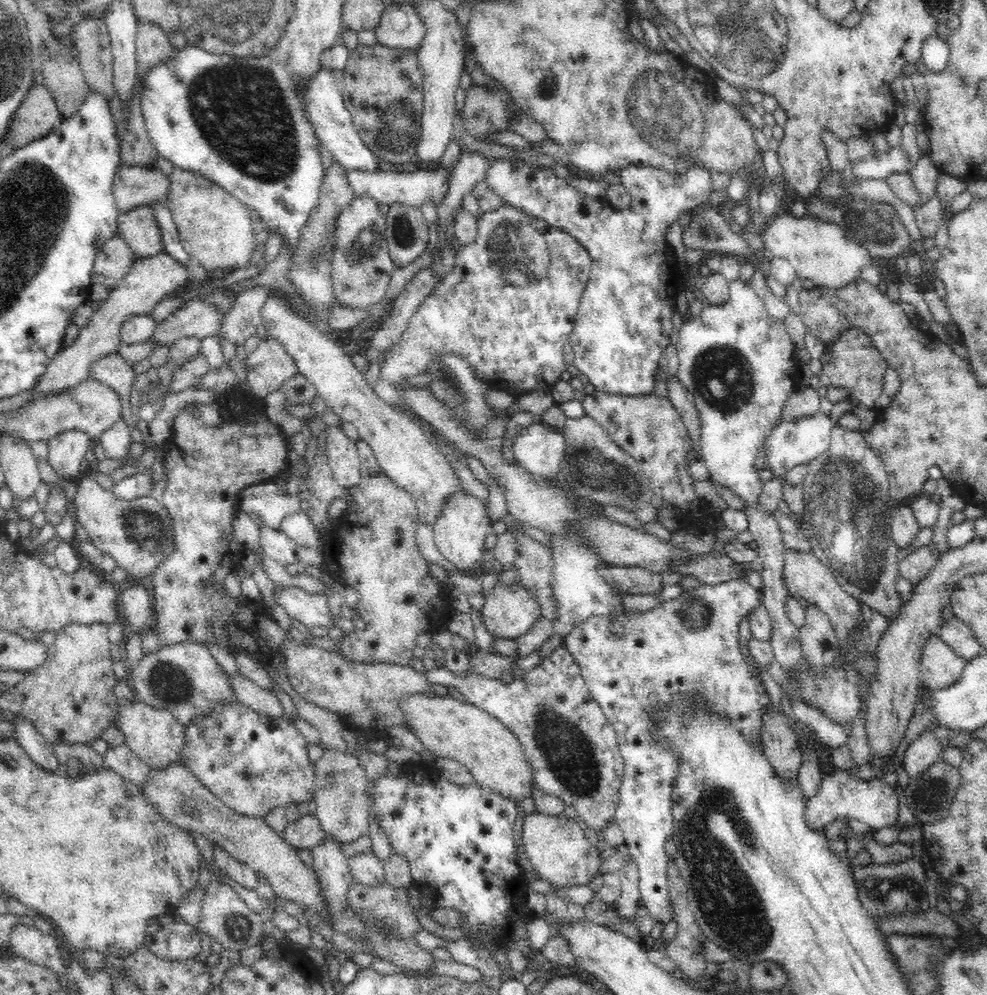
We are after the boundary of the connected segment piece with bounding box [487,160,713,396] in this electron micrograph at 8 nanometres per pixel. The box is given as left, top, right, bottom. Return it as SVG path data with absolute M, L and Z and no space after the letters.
M496 160L492 162L489 170L487 171L488 187L494 191L496 195L500 195L500 199L504 201L502 204L512 204L512 207L520 208L520 211L527 212L528 216L535 218L544 218L551 226L558 227L562 231L568 232L588 251L591 262L591 271L589 272L589 279L585 286L585 292L580 302L580 307L575 316L575 328L569 337L570 348L574 352L573 365L576 366L580 374L586 374L590 384L593 384L595 390L607 391L608 394L620 394L624 396L646 396L646 394L654 394L654 386L656 386L656 370L658 370L658 360L664 350L669 345L672 345L671 337L675 335L672 328L672 315L677 306L675 300L679 294L679 289L684 287L682 282L681 266L672 252L672 247L666 239L667 231L670 226L678 221L682 212L690 214L696 208L708 202L710 194L713 194L713 186L711 180L711 170L704 166L692 166L684 172L668 172L663 168L652 166L638 166L638 164L630 164L620 172L620 176L627 184L629 194L632 197L632 204L630 208L624 210L615 209L603 200L596 200L588 198L584 194L577 192L569 182L560 178L557 172L552 168L538 167L534 164L523 162L522 160Z

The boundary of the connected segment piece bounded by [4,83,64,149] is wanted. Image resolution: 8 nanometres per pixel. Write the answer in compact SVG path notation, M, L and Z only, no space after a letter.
M35 83L15 110L4 144L15 149L26 146L29 142L50 134L63 119L54 97L43 84Z

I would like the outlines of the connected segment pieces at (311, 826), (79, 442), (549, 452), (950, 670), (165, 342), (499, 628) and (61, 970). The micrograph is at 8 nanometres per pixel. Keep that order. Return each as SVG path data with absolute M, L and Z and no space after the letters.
M310 812L300 817L295 823L287 824L283 833L284 841L288 841L292 849L302 854L309 853L317 843L332 837L330 833L324 832L320 819Z
M65 430L51 438L47 461L56 474L64 479L77 480L85 471L85 455L96 443L89 434L79 430Z
M542 422L532 423L519 432L514 442L515 463L532 475L552 478L564 460L565 446L563 428L556 431Z
M939 635L926 640L921 655L921 682L932 690L943 690L952 686L962 677L968 661L956 655Z
M190 301L174 314L170 314L164 322L156 323L156 328L149 340L154 342L154 346L169 347L182 336L199 339L216 336L221 330L221 324L226 315L214 305Z
M498 580L484 596L481 615L494 639L518 640L540 616L536 597L519 582L506 586Z
M18 923L9 934L8 944L16 957L48 967L60 975L66 974L67 968L62 959L58 939L56 934L49 935L34 926Z

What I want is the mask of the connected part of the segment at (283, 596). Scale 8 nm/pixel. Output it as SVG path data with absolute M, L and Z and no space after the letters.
M275 587L273 599L278 606L284 608L289 618L304 624L307 629L315 626L326 626L328 630L334 628L328 599L326 595L319 593L308 593L300 587Z

